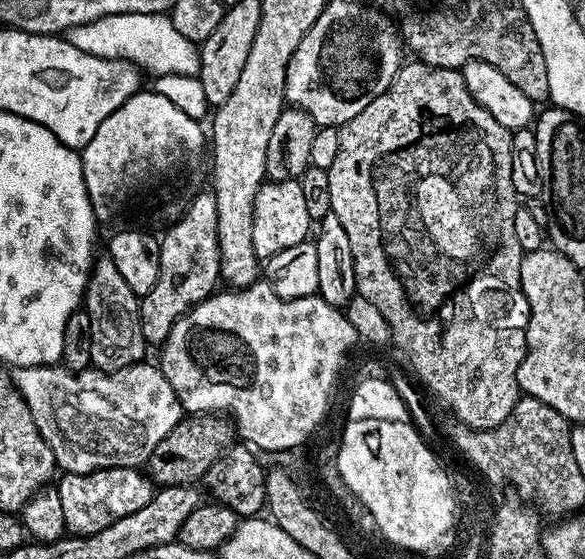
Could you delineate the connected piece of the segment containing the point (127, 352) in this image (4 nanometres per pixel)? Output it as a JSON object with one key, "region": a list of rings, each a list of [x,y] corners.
{"region":[[[102,253],[95,258],[86,281],[84,310],[91,317],[91,361],[97,370],[107,373],[141,363],[147,358],[148,344],[142,332],[142,305],[140,297],[120,277],[116,261]]]}

